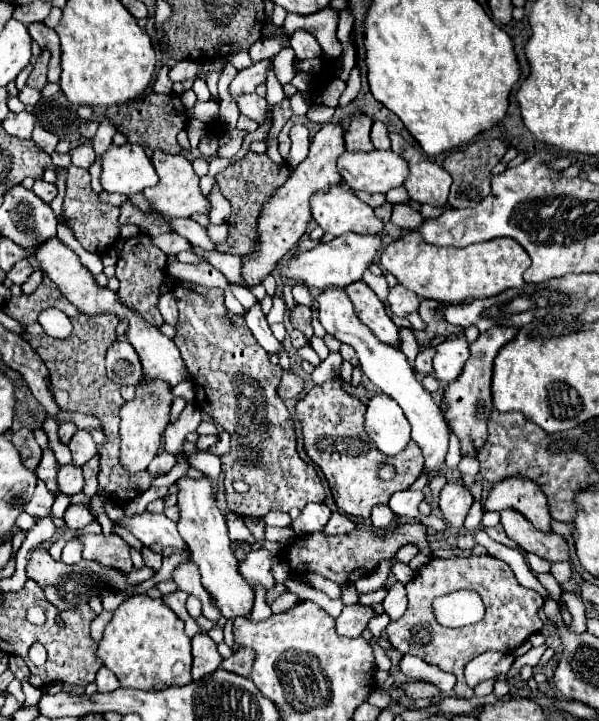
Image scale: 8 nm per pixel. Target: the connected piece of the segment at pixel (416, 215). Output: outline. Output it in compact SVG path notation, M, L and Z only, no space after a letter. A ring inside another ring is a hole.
M397 203L393 207L391 221L395 225L399 225L401 229L417 229L423 223L423 217L421 217L421 213L417 209L413 209L413 207L405 205L405 203Z

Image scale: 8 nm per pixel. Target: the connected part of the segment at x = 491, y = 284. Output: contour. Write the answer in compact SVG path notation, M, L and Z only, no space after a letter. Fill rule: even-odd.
M411 233L403 235L383 249L381 265L401 285L411 289L421 299L463 303L467 299L487 299L503 293L505 289L521 287L525 283L523 273L529 269L531 257L511 237L501 237L489 243L477 243L465 249L457 249L429 245L421 241L421 237Z

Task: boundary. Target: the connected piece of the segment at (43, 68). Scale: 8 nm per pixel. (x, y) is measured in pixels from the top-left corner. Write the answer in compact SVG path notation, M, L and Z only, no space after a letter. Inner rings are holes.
M47 49L37 57L37 61L33 65L33 71L31 71L29 79L27 79L29 87L35 87L35 89L41 91L47 85L47 63L49 63L49 57L51 57L51 53Z

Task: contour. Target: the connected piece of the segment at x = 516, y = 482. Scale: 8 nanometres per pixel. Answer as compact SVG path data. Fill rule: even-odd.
M509 477L497 485L493 485L485 509L489 511L503 511L503 509L517 509L523 513L537 531L551 533L551 521L549 505L545 499L545 493L541 487L525 477Z

